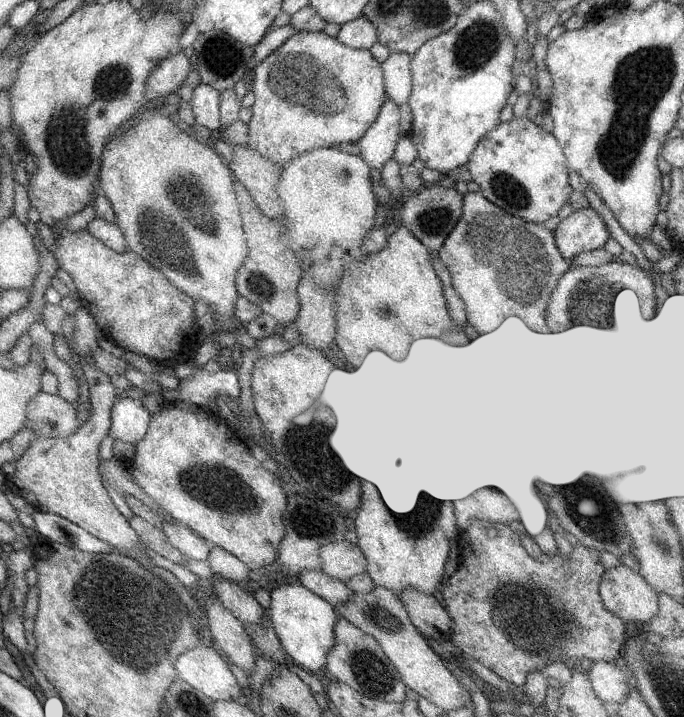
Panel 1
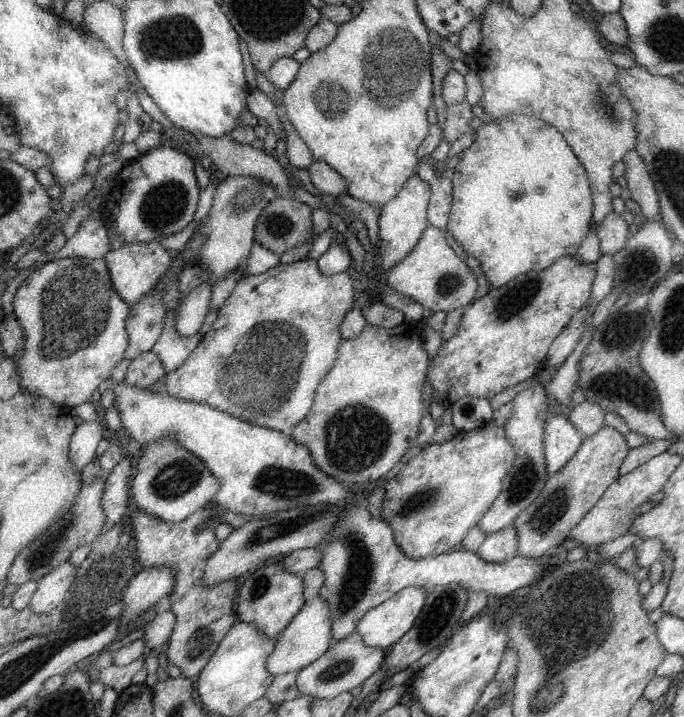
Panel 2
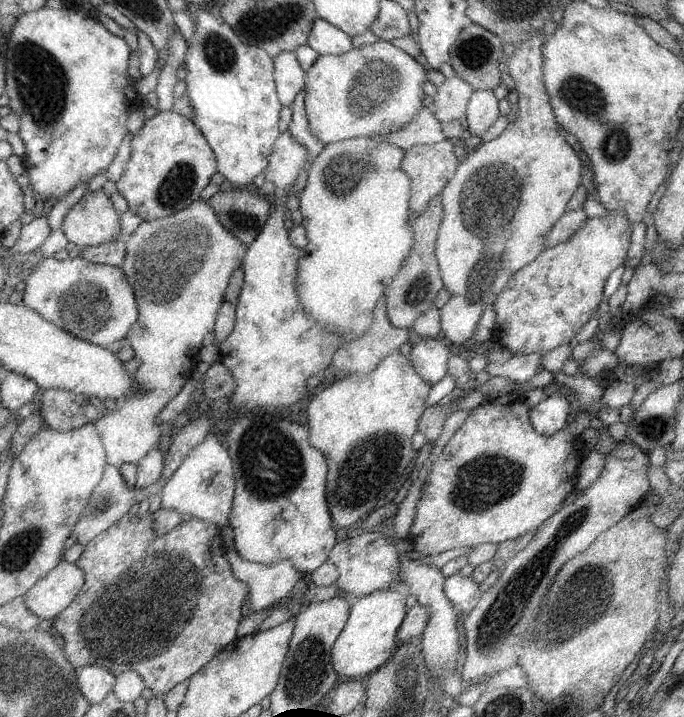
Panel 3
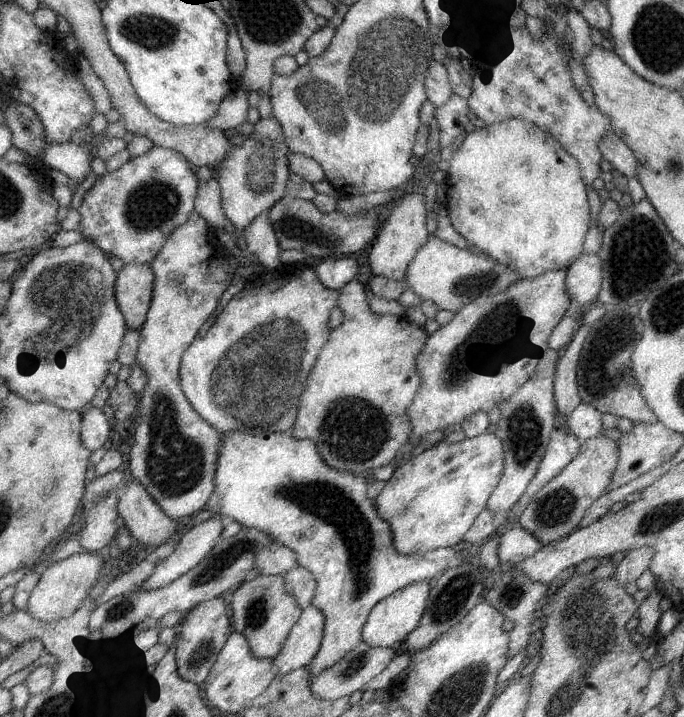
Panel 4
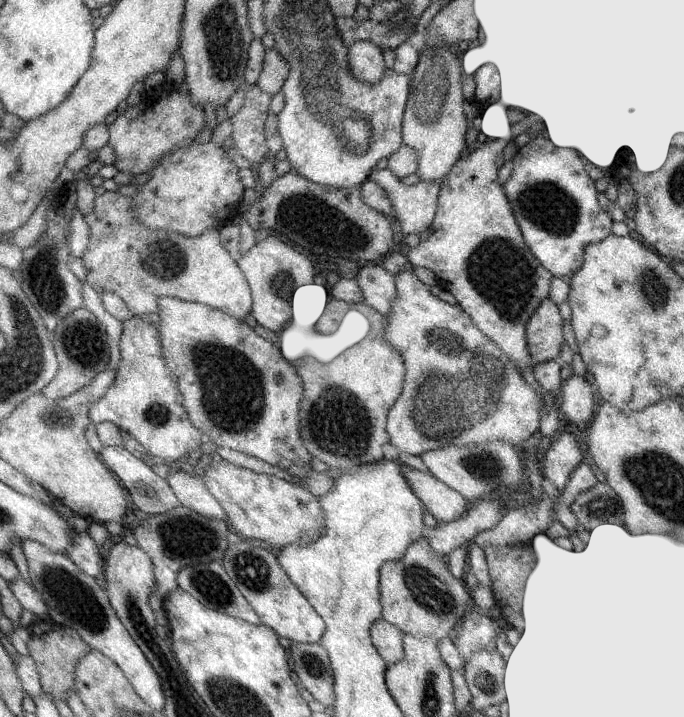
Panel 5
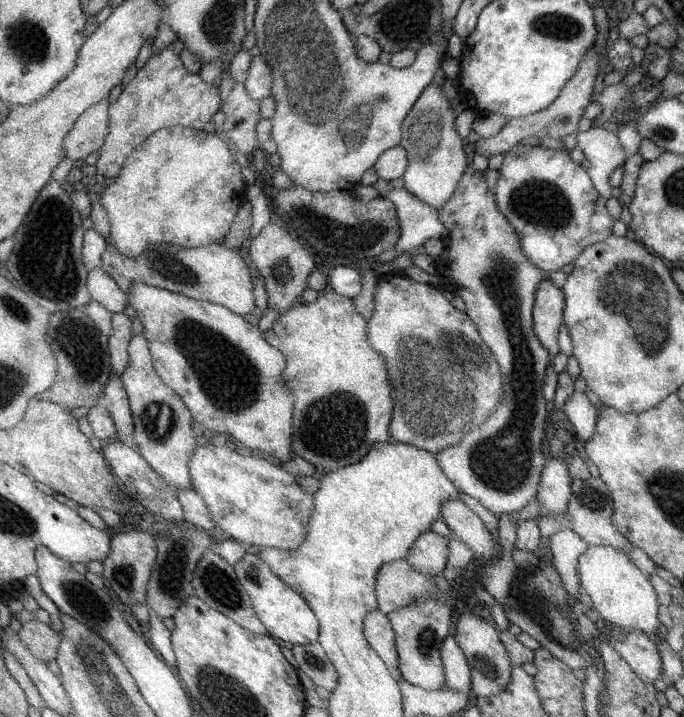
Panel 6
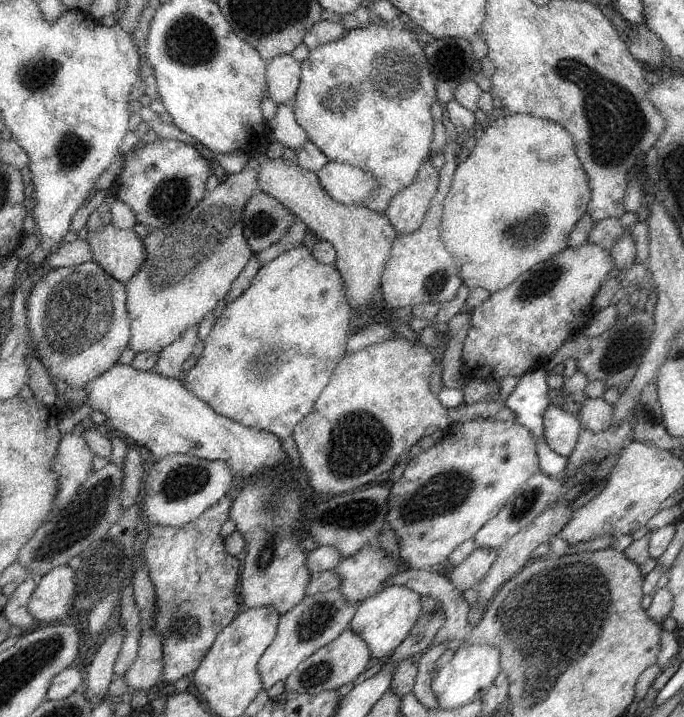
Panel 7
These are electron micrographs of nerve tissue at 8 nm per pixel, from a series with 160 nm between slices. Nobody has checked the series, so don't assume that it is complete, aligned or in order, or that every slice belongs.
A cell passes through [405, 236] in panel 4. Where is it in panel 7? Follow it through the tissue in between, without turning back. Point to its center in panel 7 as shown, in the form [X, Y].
[405, 211]

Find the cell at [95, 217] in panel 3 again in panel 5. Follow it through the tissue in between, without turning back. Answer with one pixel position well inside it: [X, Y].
[545, 336]

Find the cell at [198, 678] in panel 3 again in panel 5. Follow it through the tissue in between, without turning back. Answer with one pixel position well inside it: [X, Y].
[388, 641]

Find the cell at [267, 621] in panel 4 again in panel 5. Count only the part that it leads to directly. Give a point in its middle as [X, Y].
[421, 683]

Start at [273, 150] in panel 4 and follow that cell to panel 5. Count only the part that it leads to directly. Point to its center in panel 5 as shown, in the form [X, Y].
[434, 126]

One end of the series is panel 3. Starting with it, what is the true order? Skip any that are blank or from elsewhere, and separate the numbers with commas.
3, 1, 7, 2, 4, 6, 5

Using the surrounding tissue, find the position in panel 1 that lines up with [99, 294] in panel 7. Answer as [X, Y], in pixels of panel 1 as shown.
[584, 294]

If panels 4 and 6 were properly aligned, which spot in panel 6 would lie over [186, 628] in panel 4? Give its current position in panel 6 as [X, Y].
[497, 628]

